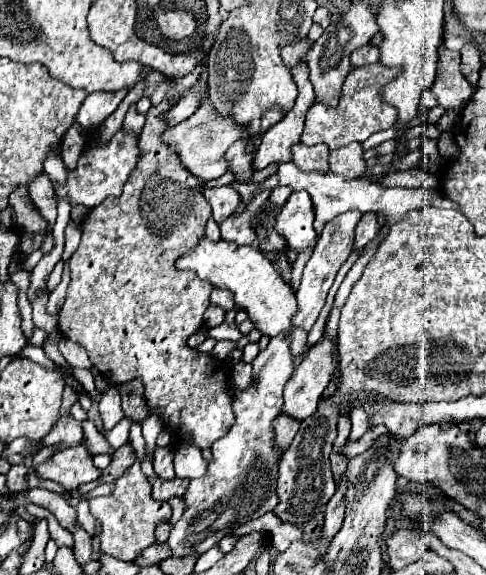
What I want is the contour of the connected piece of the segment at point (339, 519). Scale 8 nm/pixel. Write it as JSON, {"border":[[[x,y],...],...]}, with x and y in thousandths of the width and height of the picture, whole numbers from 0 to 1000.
{"border":[[[706,830],[702,843],[693,847],[689,861],[677,868],[673,885],[669,885],[669,903],[660,917],[660,937],[685,937],[689,927],[698,923],[706,910],[706,892],[710,892],[710,850],[714,850],[714,833]]]}

